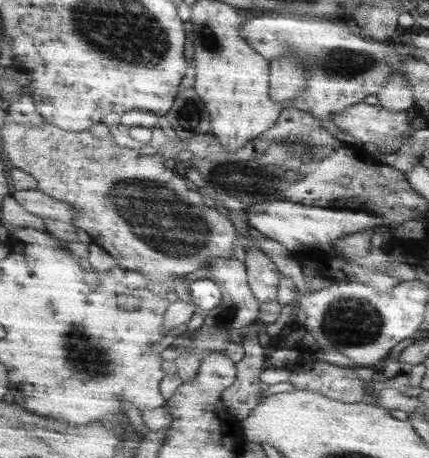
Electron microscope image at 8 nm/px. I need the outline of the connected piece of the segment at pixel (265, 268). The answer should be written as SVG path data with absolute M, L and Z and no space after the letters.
M251 246L245 256L245 264L249 268L249 282L255 298L261 304L273 302L279 294L279 280L283 278L283 272L279 272L273 258L267 256L263 250Z

